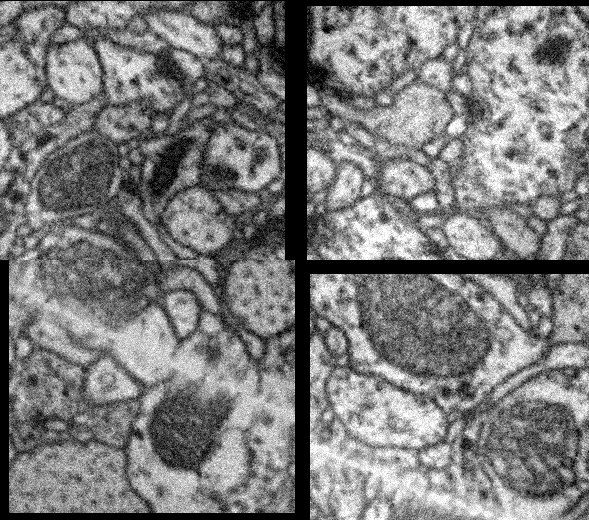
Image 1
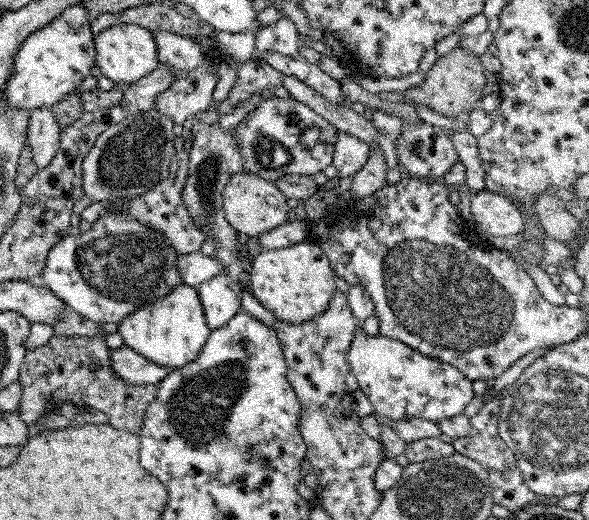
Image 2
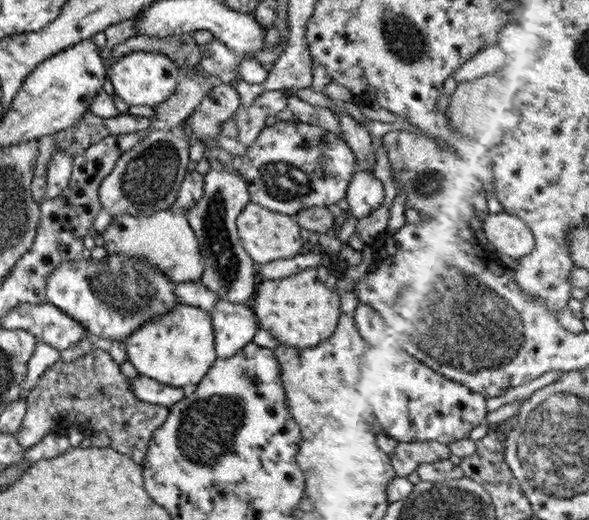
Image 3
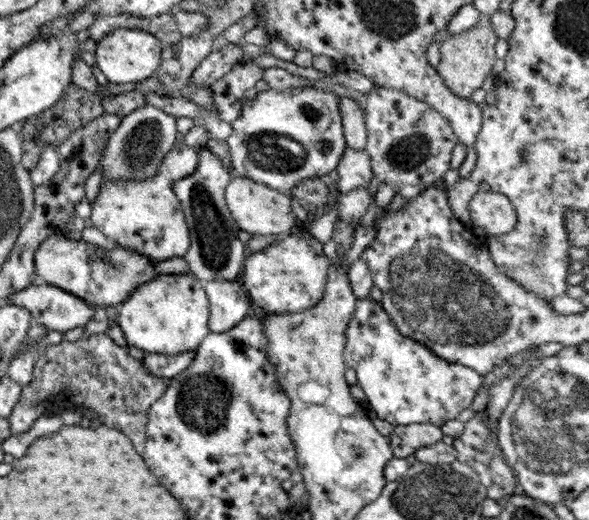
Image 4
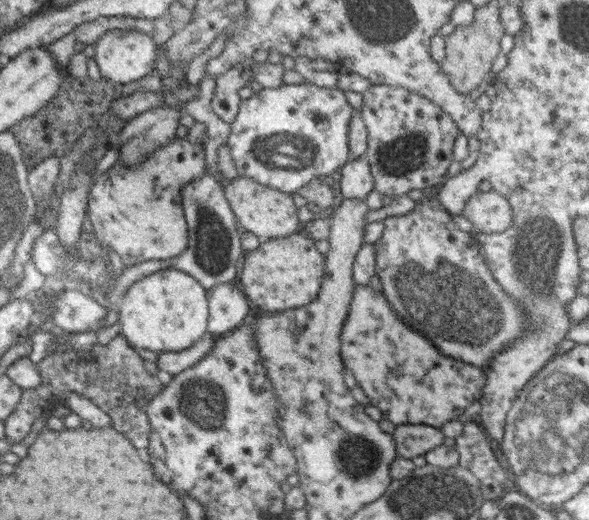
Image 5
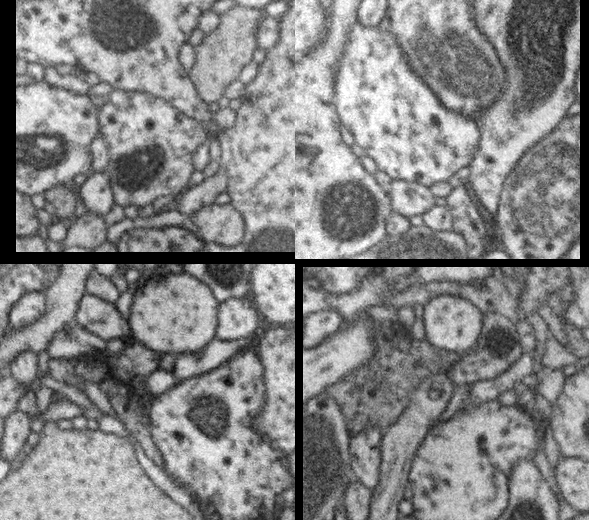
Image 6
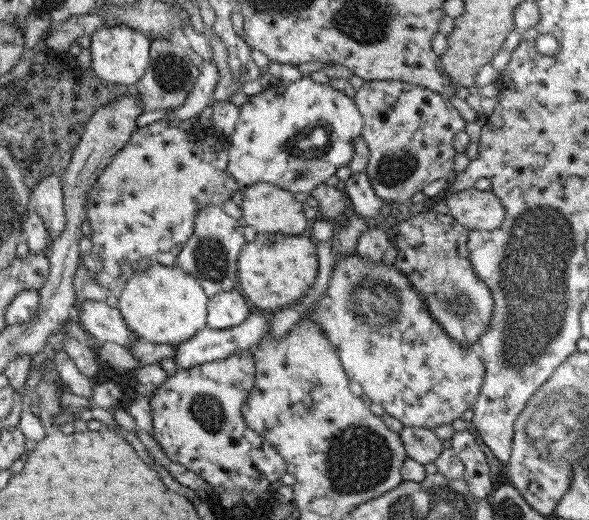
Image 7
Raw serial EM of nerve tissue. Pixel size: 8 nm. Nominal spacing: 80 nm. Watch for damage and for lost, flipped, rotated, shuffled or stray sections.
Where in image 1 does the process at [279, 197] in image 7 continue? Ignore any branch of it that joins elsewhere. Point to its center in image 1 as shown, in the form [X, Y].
[192, 217]

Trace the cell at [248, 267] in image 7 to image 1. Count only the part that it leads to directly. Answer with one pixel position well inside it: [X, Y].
[263, 294]

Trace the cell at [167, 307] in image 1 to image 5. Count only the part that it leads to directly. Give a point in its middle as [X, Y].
[226, 305]

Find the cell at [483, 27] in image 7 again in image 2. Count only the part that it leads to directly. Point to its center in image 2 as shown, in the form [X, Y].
[453, 87]

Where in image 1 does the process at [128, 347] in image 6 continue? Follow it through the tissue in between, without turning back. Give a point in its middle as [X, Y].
[43, 385]

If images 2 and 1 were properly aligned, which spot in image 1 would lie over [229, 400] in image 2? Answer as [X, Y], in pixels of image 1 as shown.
[214, 415]

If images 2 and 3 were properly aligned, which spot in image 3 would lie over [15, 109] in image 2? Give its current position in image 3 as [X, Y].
[29, 129]

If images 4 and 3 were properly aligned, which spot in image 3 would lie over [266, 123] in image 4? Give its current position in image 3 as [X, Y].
[280, 152]

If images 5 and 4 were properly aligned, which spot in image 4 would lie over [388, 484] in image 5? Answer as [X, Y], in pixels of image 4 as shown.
[388, 484]

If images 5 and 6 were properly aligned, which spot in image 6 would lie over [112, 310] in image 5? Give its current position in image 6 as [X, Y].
[122, 313]

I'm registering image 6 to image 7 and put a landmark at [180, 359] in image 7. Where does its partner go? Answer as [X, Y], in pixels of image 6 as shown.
[187, 366]

